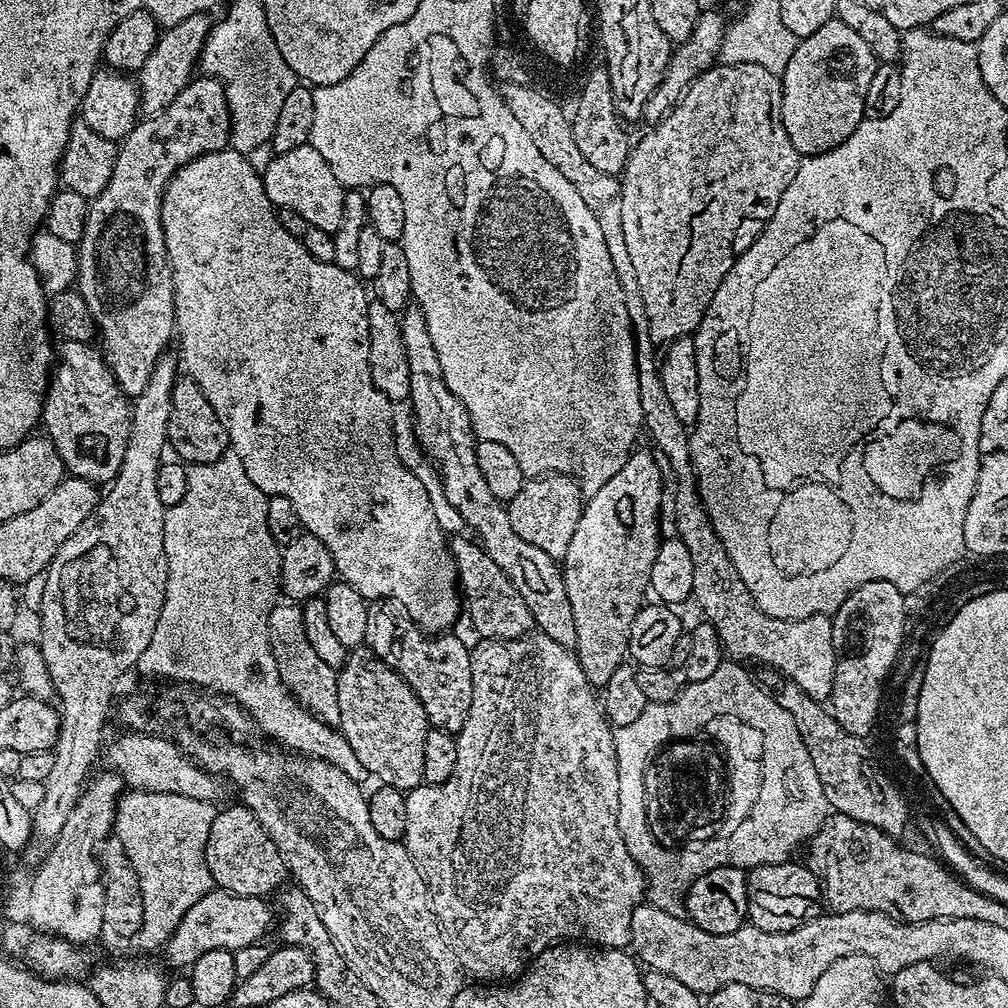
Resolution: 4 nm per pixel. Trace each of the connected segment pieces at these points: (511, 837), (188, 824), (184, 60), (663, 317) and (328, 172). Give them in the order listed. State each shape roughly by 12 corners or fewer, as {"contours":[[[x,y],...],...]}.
{"contours":[[[569,645],[472,653],[403,843],[465,973],[627,949],[646,896]],[[130,790],[114,836],[143,882],[142,947],[213,891],[207,800]],[[208,12],[165,27],[138,71],[140,112],[157,116],[193,79]],[[717,63],[631,145],[657,341],[693,335],[801,149],[784,85]],[[311,142],[275,153],[264,189],[318,230],[344,224],[346,189]]]}

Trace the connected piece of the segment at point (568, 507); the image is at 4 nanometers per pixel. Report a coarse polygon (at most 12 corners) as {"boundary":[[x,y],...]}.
{"boundary":[[567,474],[529,479],[506,504],[518,534],[567,556],[586,503]]}

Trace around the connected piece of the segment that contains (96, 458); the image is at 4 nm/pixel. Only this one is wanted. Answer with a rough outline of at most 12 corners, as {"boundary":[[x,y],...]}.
{"boundary":[[64,346],[41,421],[65,469],[120,472],[131,399],[96,346]]}

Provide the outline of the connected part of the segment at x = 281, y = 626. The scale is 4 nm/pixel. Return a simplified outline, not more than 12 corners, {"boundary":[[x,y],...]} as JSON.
{"boundary":[[303,609],[268,619],[280,680],[313,715],[341,721],[339,673],[306,638]]}

